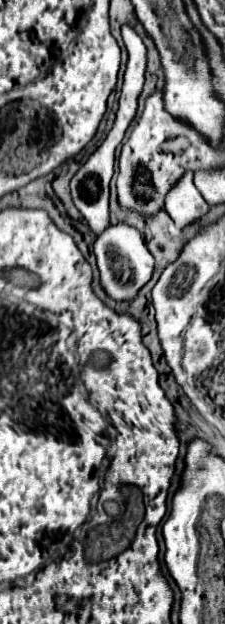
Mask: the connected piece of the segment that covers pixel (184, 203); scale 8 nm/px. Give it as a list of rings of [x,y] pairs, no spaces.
[[[183,174],[183,178],[177,180],[173,184],[173,190],[169,190],[169,194],[165,196],[163,208],[173,218],[177,228],[183,228],[193,220],[199,220],[209,210],[209,204],[195,188],[193,176]]]

